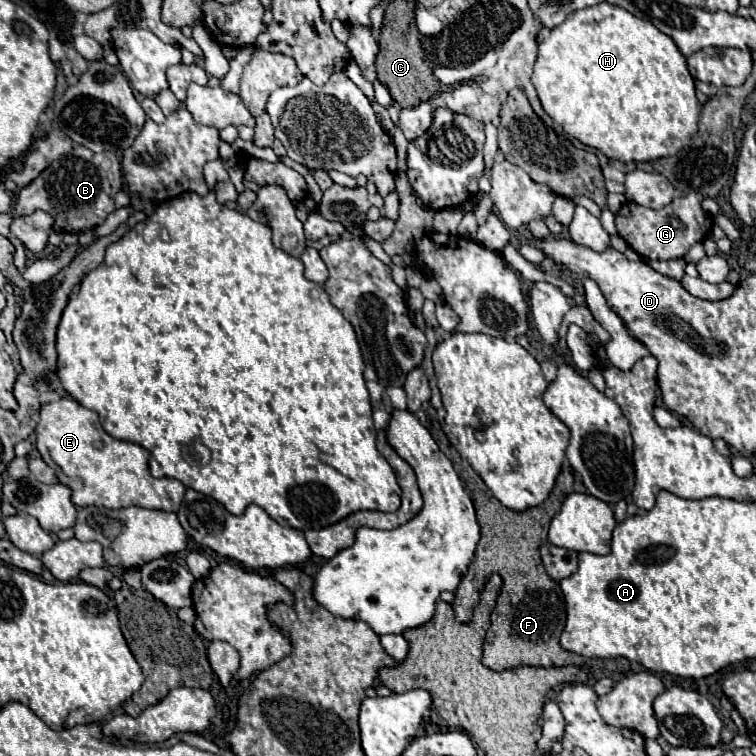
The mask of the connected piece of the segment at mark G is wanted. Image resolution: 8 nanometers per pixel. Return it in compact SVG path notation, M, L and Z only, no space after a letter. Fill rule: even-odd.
M688 194L682 198L674 198L668 206L660 210L644 208L636 202L626 202L620 212L616 214L616 228L618 234L628 242L632 250L636 250L640 256L652 260L670 260L670 258L682 258L688 254L692 244L698 240L704 240L710 234L712 218L708 212L702 210L700 200L704 196L700 194Z

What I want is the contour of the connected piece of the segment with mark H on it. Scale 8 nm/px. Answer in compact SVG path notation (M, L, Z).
M602 2L588 10L578 10L572 18L556 26L538 48L532 84L544 112L560 124L564 132L612 160L652 162L664 156L674 156L698 132L700 102L686 58L676 50L672 38L620 6Z

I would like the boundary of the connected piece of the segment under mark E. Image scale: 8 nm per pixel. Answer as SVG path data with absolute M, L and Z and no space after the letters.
M72 398L44 404L36 426L36 448L42 460L56 470L62 484L72 490L76 506L126 508L142 506L162 512L178 512L184 498L184 484L174 478L152 478L148 470L148 450L140 444L116 440L104 432L98 414L80 406Z

